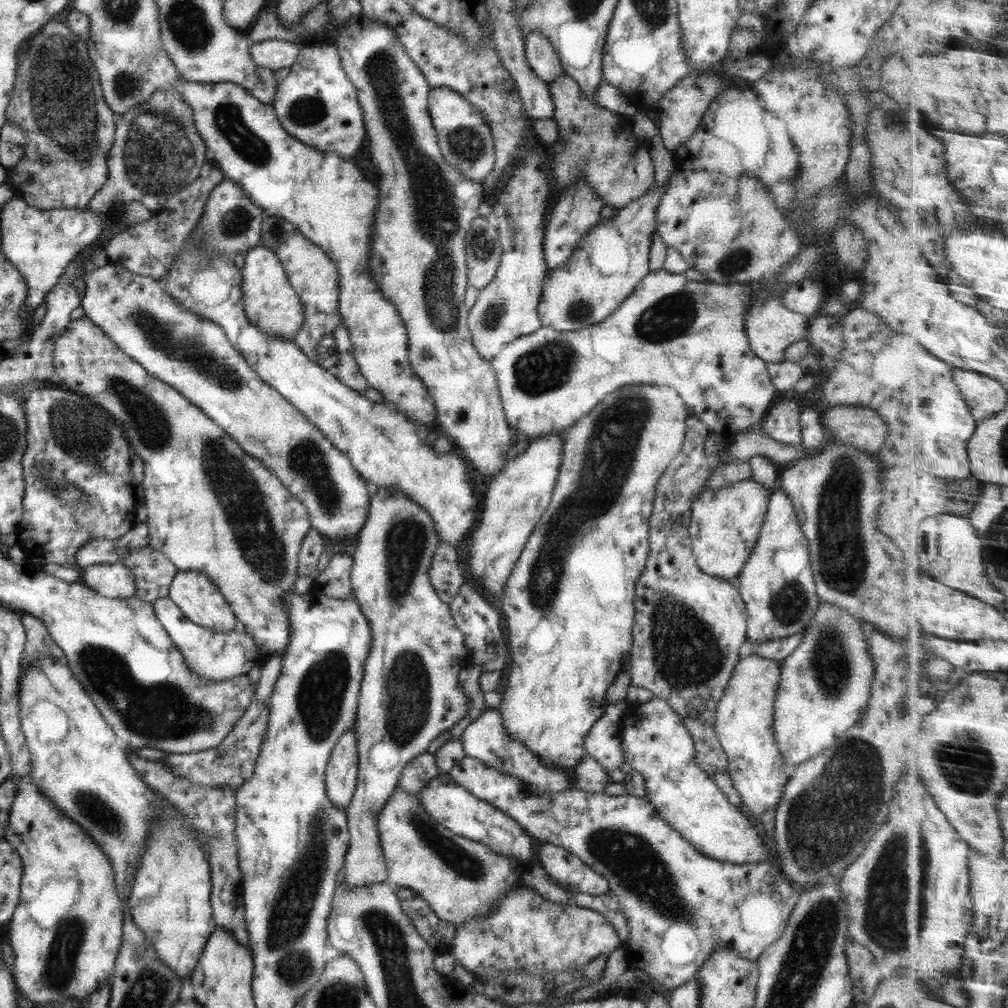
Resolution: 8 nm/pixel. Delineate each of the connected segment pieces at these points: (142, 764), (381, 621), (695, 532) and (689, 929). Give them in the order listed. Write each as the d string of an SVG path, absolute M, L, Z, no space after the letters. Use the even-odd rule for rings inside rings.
M128 747L127 757L138 776L157 794L167 798L186 816L190 826L194 825L209 838L207 859L210 865L212 921L234 935L242 945L249 943L249 932L245 919L245 906L241 888L242 873L237 859L238 847L235 833L235 789L229 786L215 787L194 784L183 776L171 772L163 761L148 760Z
M380 486L373 488L371 501L369 504L369 513L366 517L364 526L358 534L358 547L355 547L355 552L352 558L351 567L351 588L353 594L358 601L358 605L362 607L362 614L366 615L366 619L371 624L371 647L368 653L367 661L364 667L364 678L359 690L357 713L355 716L355 737L357 738L358 749L358 770L356 788L351 800L351 803L345 808L346 817L348 817L348 832L350 833L350 846L345 856L345 863L342 870L342 878L349 889L369 884L384 883L387 880L387 866L385 863L384 853L381 847L381 839L377 831L378 813L390 798L390 795L398 786L398 781L402 770L408 762L416 758L419 754L425 752L430 746L430 742L445 730L453 727L460 719L463 719L469 711L469 696L463 692L460 687L460 669L470 663L471 653L465 647L463 632L455 626L454 616L450 613L448 603L442 602L436 591L431 586L428 572L432 563L432 557L440 542L439 534L436 532L432 517L418 503L410 500L406 494L398 490L395 486Z
M750 476L722 488L709 487L699 494L691 504L689 540L700 571L722 581L735 583L758 541L773 492Z
M465 757L449 772L452 778L463 786L470 794L476 798L493 804L498 810L508 814L514 818L520 826L523 826L534 838L544 843L552 843L556 846L565 848L571 853L574 853L582 862L586 863L592 870L595 870L600 876L606 878L609 884L608 893L612 894L618 899L621 904L623 913L625 914L627 925L629 926L629 942L625 945L629 960L638 968L650 974L658 984L662 984L664 988L673 990L682 983L688 982L696 976L696 972L682 972L680 968L684 968L688 962L698 962L702 964L716 949L722 947L732 947L742 958L756 961L761 956L761 952L777 941L784 929L788 926L788 919L794 905L798 902L800 890L792 886L789 879L781 873L774 865L774 862L766 863L746 863L738 865L730 862L722 862L714 860L698 852L695 846L692 846L682 835L674 830L666 821L662 819L662 814L654 808L654 805L644 797L636 797L625 793L624 795L608 795L605 791L600 792L586 792L580 790L572 785L568 789L560 790L554 793L546 793L546 796L554 796L550 802L544 802L542 796L536 796L535 788L530 788L525 782L518 780L513 774L507 774L503 770L497 770L495 766L486 766L482 764L477 758Z

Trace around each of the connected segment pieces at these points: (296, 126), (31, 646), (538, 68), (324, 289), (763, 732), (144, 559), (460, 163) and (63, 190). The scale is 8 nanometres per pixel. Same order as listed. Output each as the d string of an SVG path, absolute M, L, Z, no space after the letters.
M334 45L301 46L299 57L290 67L290 73L277 84L272 104L288 135L322 152L352 158L366 140L366 127L357 90L347 78Z
M26 613L22 616L22 624L25 628L26 642L24 652L19 660L21 671L22 668L31 664L35 658L39 658L41 654L47 654L47 656L56 660L63 656L62 649L54 642L48 629L38 618Z
M539 30L527 34L525 57L536 77L548 84L562 75L560 59L554 52L553 44Z
M263 214L261 234L272 242L272 250L276 252L287 279L299 296L303 304L304 322L294 337L294 343L298 345L310 360L317 362L319 354L316 347L322 337L330 335L341 323L343 318L339 313L339 272L332 259L313 242L310 242L294 223L288 222L276 215Z
M740 655L728 687L718 703L715 733L727 756L727 771L741 800L740 809L758 824L760 814L775 808L783 798L791 767L784 762L775 741L774 701L781 665L758 655Z
M149 545L140 550L132 550L122 563L134 575L134 597L152 604L156 599L169 594L171 583L178 572L165 555Z
M432 88L428 97L428 112L432 117L435 135L441 153L462 176L480 183L493 169L495 150L492 132L486 124L483 114L464 96L450 88Z
M51 19L44 26L42 26L26 43L26 49L22 53L22 59L19 60L16 82L14 84L14 91L12 92L10 102L6 109L6 124L12 124L16 128L20 128L20 132L26 136L27 145L23 150L22 158L12 167L10 167L10 177L8 183L16 197L22 197L28 206L32 206L40 210L52 209L85 209L89 206L90 200L97 194L100 187L108 176L107 154L112 148L112 143L115 138L115 123L114 112L106 105L104 101L104 94L100 87L100 78L94 68L94 62L88 54L88 47L84 40L78 38L67 26L66 22L56 21Z

